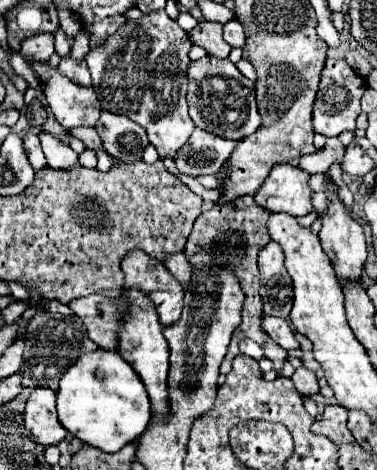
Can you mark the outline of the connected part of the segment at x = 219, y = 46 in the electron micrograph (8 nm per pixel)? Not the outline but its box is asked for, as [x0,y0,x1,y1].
[190,22,232,58]

